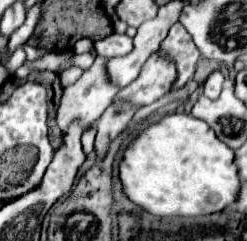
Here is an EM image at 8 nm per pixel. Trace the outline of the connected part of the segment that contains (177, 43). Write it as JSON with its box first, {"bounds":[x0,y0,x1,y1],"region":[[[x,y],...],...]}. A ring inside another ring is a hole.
{"bounds":[158,24,200,92],"region":[[[174,24],[166,36],[166,40],[160,44],[158,56],[166,56],[176,64],[176,80],[172,84],[172,92],[186,86],[186,82],[194,76],[196,62],[200,58],[200,50],[196,48],[192,36],[182,28],[182,24]]]}

